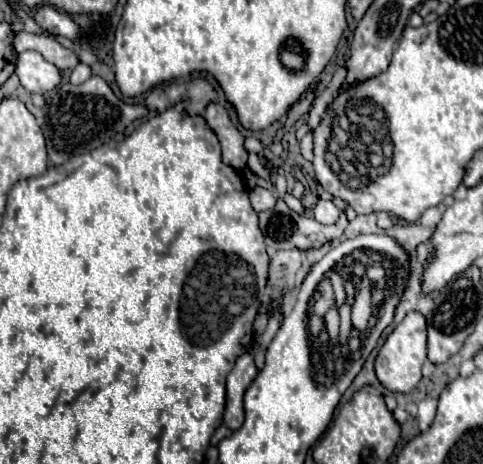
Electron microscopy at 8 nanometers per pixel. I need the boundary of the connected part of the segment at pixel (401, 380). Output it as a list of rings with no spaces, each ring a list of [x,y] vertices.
[[[412,311],[404,317],[404,321],[388,335],[386,343],[376,357],[376,375],[380,383],[394,393],[412,391],[422,379],[422,363],[426,361],[426,321],[424,315]]]

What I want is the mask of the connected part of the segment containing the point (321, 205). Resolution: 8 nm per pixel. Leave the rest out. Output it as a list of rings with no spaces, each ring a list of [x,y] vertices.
[[[318,199],[316,207],[314,207],[314,219],[322,225],[332,225],[338,221],[338,207],[332,203],[332,201],[326,201],[326,199]]]

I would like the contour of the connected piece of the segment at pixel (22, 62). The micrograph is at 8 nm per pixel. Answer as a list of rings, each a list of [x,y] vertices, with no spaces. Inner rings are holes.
[[[24,51],[18,55],[16,75],[26,91],[38,95],[54,91],[62,83],[58,67],[48,63],[38,51]]]

